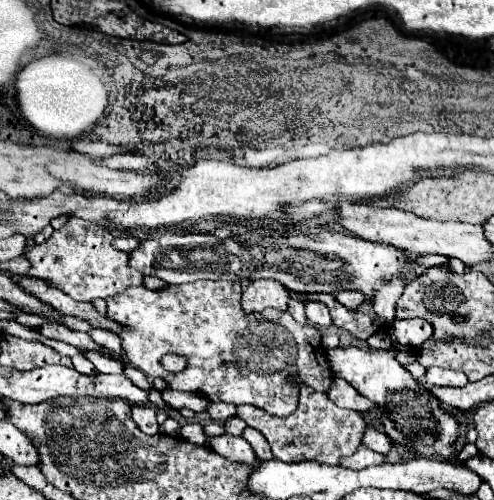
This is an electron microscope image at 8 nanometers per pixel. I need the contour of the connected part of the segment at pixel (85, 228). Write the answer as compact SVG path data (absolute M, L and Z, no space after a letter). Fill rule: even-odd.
M70 218L64 228L54 230L46 244L28 246L24 254L32 262L28 276L50 280L54 286L64 290L74 300L92 302L94 298L116 296L130 286L142 284L142 274L130 270L128 266L128 254L112 248L110 230L80 218Z

